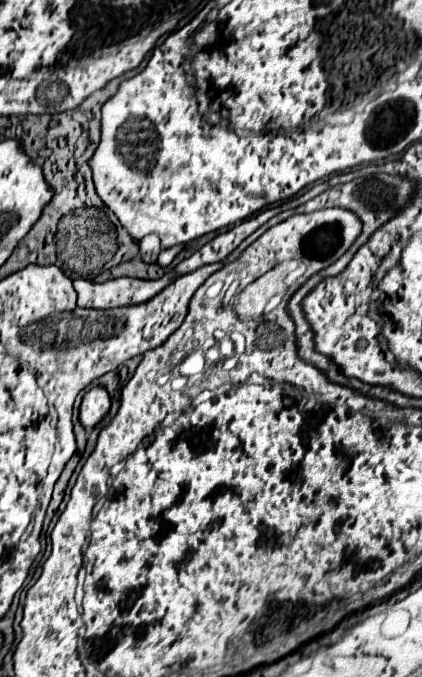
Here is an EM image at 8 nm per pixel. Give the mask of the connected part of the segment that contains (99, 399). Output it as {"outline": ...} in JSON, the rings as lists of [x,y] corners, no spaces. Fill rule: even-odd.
{"outline":[[[93,387],[91,391],[85,393],[83,401],[81,401],[81,413],[79,413],[79,421],[85,429],[93,429],[97,427],[103,417],[109,413],[111,407],[111,397],[103,387]]]}

